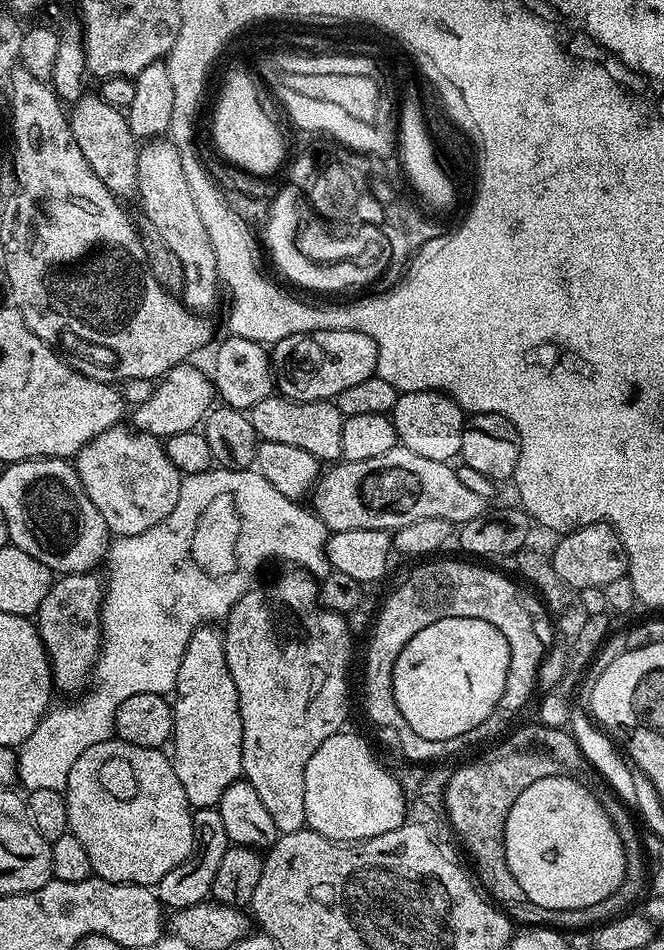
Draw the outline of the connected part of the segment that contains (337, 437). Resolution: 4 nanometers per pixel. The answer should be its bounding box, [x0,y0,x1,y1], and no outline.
[246,394,346,462]

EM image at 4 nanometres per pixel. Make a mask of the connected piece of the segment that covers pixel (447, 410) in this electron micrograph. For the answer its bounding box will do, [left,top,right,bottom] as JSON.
[390,392,466,462]

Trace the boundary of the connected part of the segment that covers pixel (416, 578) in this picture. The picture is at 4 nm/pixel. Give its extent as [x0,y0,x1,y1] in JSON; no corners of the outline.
[362,558,546,714]

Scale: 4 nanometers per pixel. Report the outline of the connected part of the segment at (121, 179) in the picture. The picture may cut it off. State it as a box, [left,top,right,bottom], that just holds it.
[70,94,138,198]

